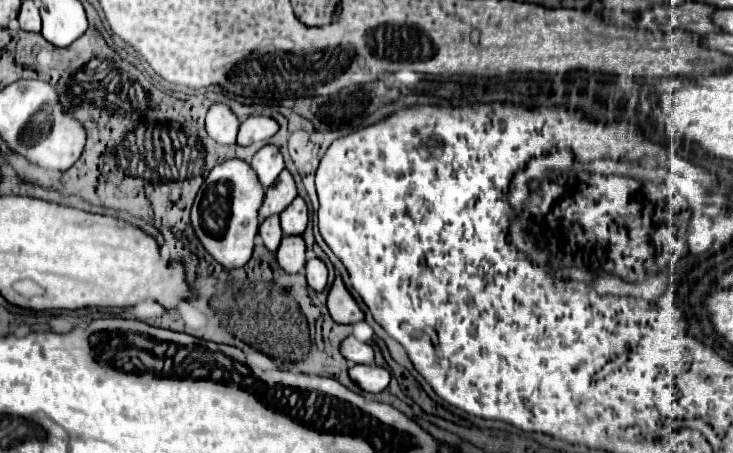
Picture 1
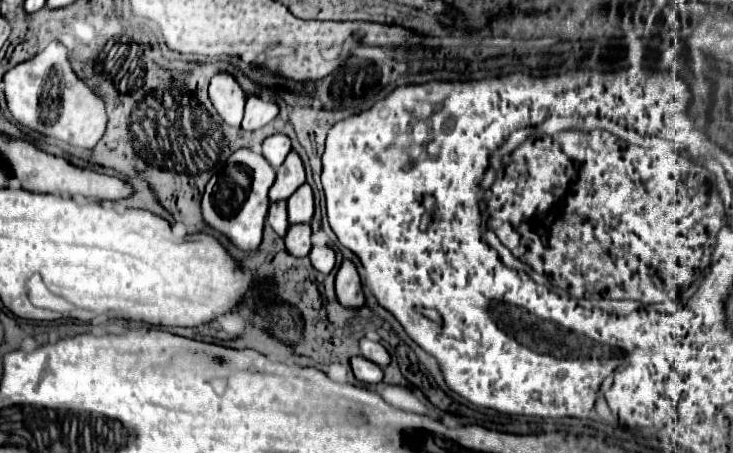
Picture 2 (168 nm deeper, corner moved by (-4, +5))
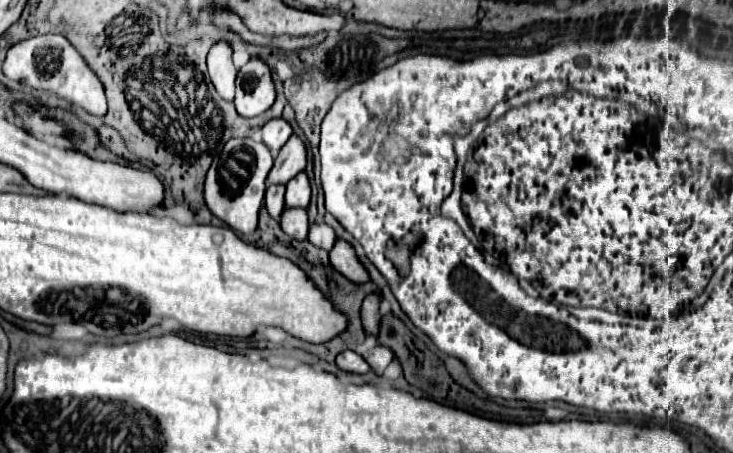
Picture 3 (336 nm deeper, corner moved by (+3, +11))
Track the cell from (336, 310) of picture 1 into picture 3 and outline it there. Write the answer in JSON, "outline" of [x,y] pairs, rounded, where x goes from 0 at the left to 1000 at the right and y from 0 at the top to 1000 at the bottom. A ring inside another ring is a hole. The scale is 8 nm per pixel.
{"outline":[[[461,528],[456,550],[450,554],[450,581],[464,607],[469,607],[480,625],[502,625],[505,620],[499,594],[486,572],[483,550],[467,528]]]}

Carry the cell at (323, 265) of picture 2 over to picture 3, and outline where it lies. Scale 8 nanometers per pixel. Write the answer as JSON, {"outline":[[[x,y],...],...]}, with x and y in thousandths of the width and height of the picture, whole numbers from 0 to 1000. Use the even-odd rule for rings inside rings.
{"outline":[[[437,492],[437,497],[426,497],[423,501],[423,514],[420,514],[420,532],[434,545],[434,550],[442,550],[442,554],[450,554],[458,536],[458,519],[456,519],[456,506],[445,492]]]}

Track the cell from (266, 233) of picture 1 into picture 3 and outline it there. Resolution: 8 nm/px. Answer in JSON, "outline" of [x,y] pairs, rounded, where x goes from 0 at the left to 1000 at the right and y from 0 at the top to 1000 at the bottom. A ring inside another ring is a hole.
{"outline":[[[368,408],[363,417],[363,461],[371,483],[382,483],[387,466],[387,413],[385,408]]]}

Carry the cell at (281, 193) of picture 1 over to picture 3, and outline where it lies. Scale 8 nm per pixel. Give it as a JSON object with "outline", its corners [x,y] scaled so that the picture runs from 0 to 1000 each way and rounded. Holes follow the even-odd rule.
{"outline":[[[398,298],[390,320],[382,329],[374,351],[374,369],[366,382],[366,408],[390,408],[398,391],[404,391],[417,369],[417,325],[415,316]]]}

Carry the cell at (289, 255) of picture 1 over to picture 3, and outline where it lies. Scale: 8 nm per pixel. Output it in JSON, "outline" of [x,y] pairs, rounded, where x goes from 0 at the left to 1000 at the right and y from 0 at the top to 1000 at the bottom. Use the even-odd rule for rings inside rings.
{"outline":[[[390,461],[382,483],[385,510],[407,532],[415,532],[420,519],[420,475],[417,461]]]}

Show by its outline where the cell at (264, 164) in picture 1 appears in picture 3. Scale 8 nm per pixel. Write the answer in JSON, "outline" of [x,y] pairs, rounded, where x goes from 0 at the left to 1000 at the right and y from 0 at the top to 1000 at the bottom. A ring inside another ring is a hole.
{"outline":[[[387,263],[366,267],[366,272],[357,280],[357,311],[360,311],[360,320],[368,329],[371,347],[379,342],[382,325],[393,311],[396,298],[398,298],[398,280],[396,280]]]}

